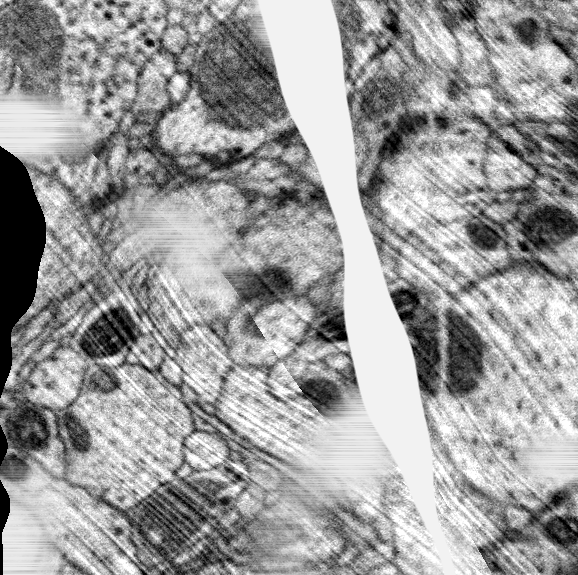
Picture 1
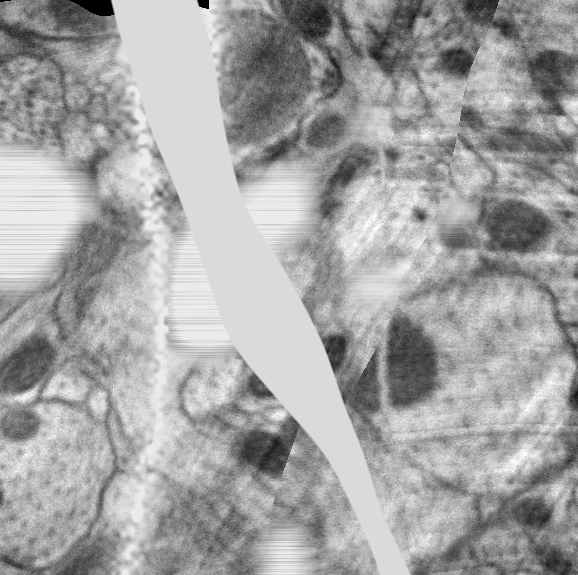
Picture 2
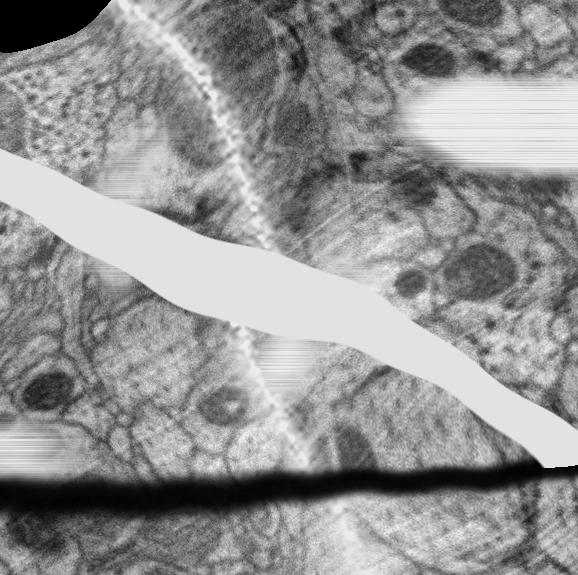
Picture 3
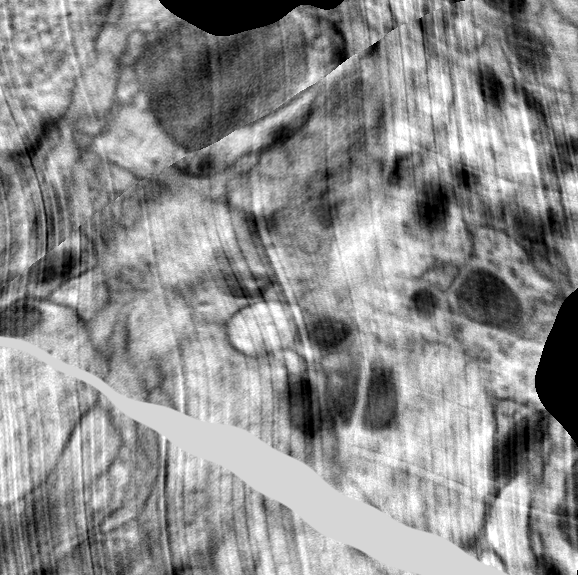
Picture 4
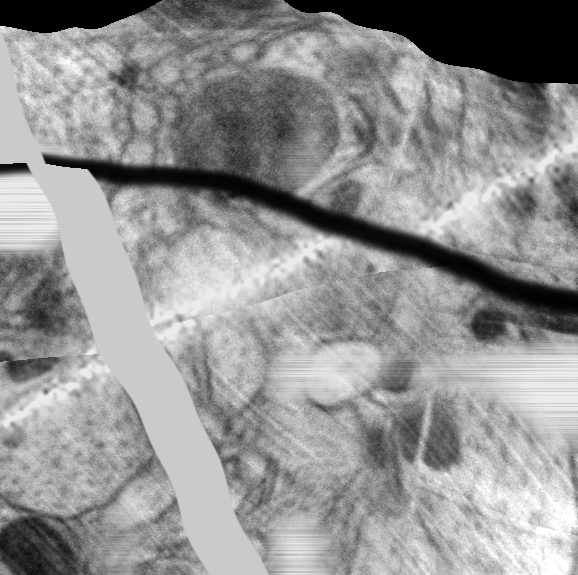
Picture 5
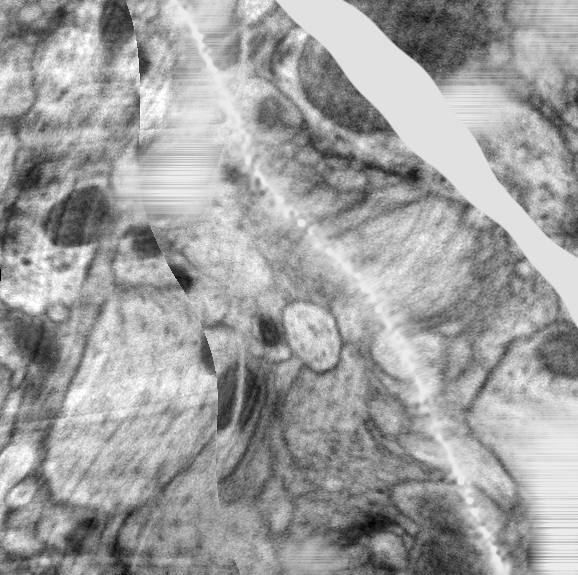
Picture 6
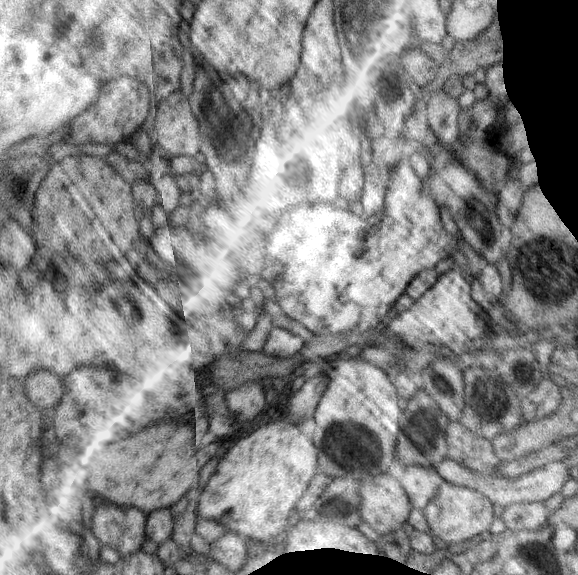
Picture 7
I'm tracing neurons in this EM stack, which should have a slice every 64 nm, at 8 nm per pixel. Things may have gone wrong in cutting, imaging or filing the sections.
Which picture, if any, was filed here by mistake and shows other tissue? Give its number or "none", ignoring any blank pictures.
7

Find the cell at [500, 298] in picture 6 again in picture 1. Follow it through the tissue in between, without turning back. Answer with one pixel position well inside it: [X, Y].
[144, 353]

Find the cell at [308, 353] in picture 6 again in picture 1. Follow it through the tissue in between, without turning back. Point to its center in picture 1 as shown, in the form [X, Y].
[273, 333]

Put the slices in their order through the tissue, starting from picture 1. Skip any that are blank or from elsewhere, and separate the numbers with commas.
1, 2, 3, 4, 5, 6

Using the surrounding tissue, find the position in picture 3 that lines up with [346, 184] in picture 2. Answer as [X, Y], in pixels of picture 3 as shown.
[310, 191]

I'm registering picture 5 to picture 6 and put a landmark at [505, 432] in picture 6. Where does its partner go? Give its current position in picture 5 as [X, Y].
[117, 460]

